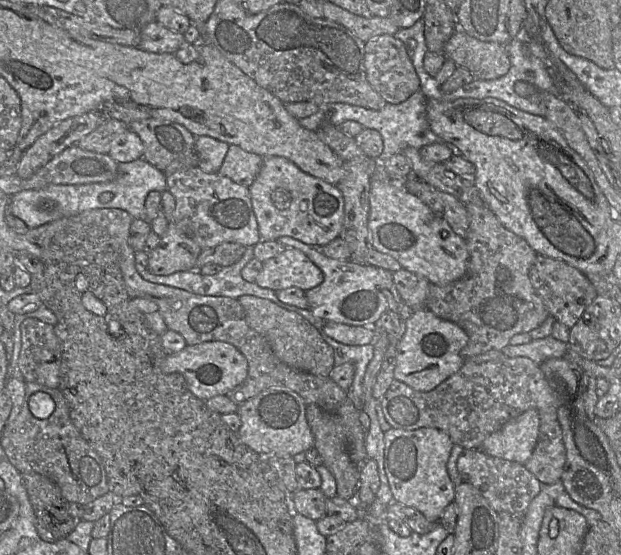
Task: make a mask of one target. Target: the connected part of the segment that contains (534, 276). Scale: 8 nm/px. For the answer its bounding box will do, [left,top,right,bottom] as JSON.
[529,255,597,330]

